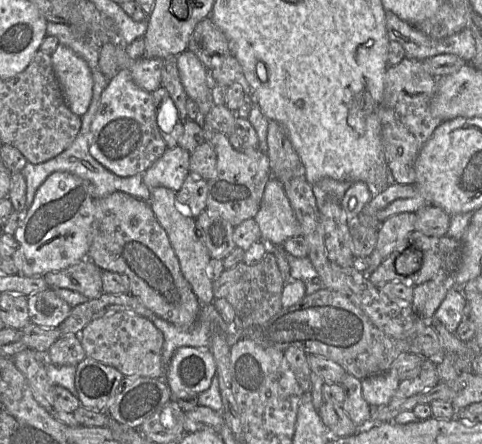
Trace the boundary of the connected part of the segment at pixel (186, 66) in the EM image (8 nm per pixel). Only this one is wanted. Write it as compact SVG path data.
M189 50L177 56L177 65L184 90L188 98L197 104L202 118L214 106L209 71L197 56Z

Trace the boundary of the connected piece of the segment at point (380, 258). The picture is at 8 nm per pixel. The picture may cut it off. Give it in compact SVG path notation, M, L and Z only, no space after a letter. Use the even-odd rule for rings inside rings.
M401 213L381 224L375 249L370 255L367 273L373 272L406 236L415 231L415 220L415 213Z

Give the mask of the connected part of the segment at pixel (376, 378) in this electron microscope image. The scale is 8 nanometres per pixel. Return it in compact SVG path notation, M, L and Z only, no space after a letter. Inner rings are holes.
M389 370L361 380L362 394L369 406L388 405L399 386L395 370Z

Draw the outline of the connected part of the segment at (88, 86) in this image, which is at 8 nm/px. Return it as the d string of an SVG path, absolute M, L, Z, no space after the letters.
M60 43L51 54L51 60L67 106L75 115L83 116L93 93L93 78L87 63Z

